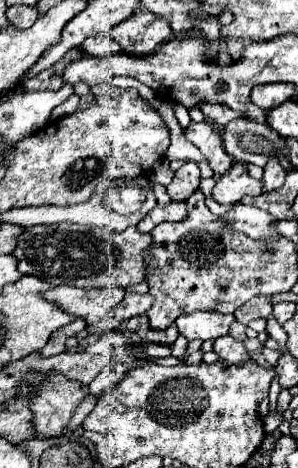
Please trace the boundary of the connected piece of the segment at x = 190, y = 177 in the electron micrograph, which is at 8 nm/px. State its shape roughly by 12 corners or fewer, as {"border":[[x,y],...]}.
{"border":[[194,160],[174,172],[168,194],[182,202],[198,188],[200,168]]}

